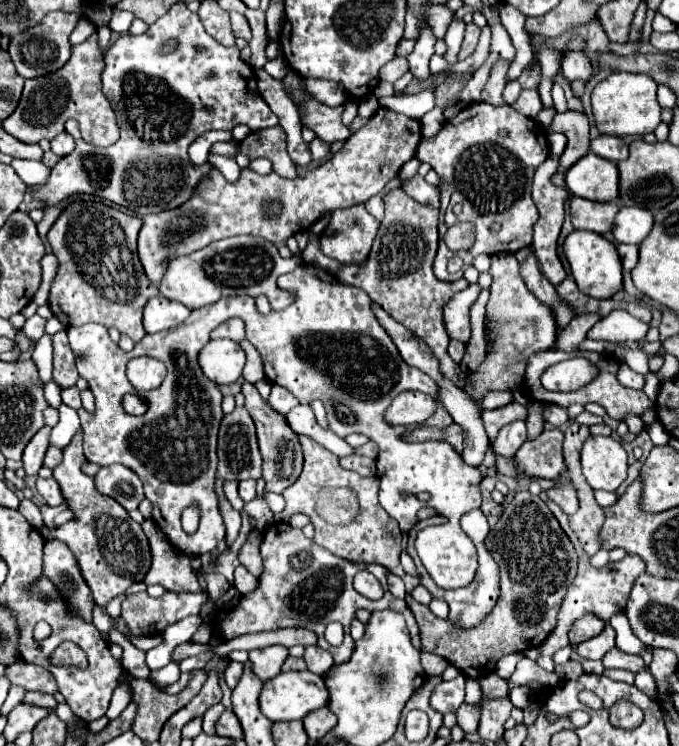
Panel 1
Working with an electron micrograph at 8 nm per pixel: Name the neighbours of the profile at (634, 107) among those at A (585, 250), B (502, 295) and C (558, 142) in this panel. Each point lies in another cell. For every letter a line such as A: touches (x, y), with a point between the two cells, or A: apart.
A: apart
B: apart
C: apart

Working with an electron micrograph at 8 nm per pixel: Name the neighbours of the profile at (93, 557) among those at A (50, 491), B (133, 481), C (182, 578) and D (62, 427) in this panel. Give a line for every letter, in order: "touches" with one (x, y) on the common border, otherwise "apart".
A: touches (59, 488)
B: touches (109, 496)
C: touches (150, 551)
D: touches (71, 439)

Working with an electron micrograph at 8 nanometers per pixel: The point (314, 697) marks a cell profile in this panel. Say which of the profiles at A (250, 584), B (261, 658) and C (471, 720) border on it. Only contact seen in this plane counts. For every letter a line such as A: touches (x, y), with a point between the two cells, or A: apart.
A: apart
B: touches (273, 677)
C: apart

